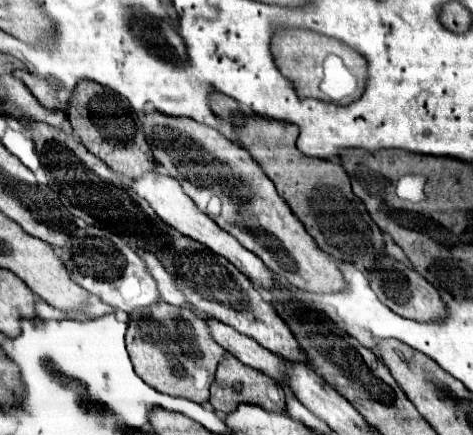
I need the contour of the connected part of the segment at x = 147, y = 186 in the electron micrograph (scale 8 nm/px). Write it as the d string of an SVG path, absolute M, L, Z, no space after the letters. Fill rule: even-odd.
M147 171L145 175L141 175L141 177L137 177L135 181L131 181L131 187L133 187L133 191L137 191L137 195L141 195L141 197L153 207L153 211L155 211L167 225L171 225L171 227L177 229L179 233L183 233L183 235L187 235L187 237L193 237L195 241L203 243L205 247L209 247L209 249L215 251L217 255L223 255L227 261L231 261L233 265L237 265L239 271L245 273L253 283L257 283L257 285L261 285L261 287L271 287L271 285L275 283L275 279L273 279L273 275L269 273L269 269L265 267L265 263L263 263L257 255L253 255L251 251L247 251L233 235L229 235L227 231L219 229L213 219L209 219L205 213L201 213L201 211L195 207L195 203L183 193L183 189L181 189L181 185L179 185L177 179L173 179L173 177L169 177L169 175L161 175L161 173L157 173L157 171Z

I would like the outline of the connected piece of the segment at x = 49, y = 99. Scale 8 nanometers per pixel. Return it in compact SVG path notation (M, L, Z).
M19 71L17 77L31 89L31 93L39 99L41 105L49 107L49 109L65 109L67 105L63 105L59 99L57 99L57 93L55 89L51 87L49 81L43 81L39 77L33 77L31 73L25 73L25 71Z

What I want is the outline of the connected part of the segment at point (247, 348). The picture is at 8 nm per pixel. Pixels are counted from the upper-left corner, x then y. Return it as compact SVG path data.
M207 319L207 327L213 335L213 339L231 355L235 355L237 359L241 359L245 365L259 369L263 373L267 373L269 377L273 377L279 385L283 383L283 367L281 367L281 359L271 353L269 349L261 347L255 339L237 333L233 327L215 321L215 319Z

